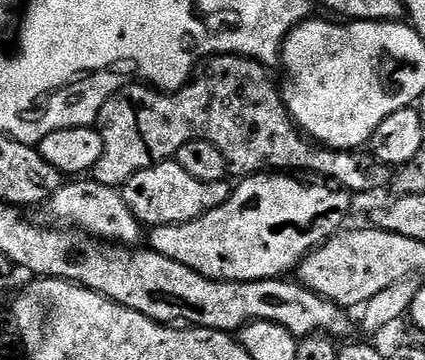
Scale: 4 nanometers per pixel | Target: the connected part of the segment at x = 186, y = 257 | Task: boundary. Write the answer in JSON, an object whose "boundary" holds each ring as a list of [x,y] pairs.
{"boundary":[[[282,172],[243,178],[220,208],[184,224],[153,227],[148,234],[149,249],[221,282],[255,282],[289,275],[289,270],[297,271],[307,254],[347,225],[351,198],[333,185],[305,186],[294,178]]]}

